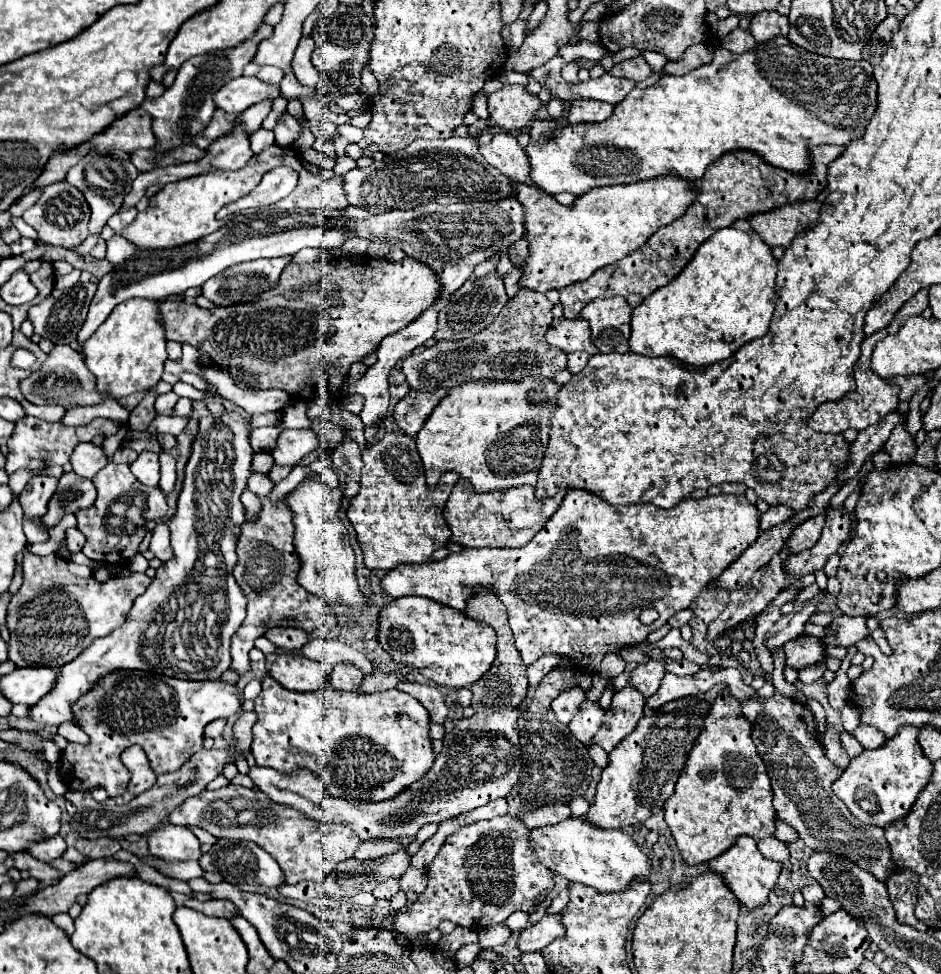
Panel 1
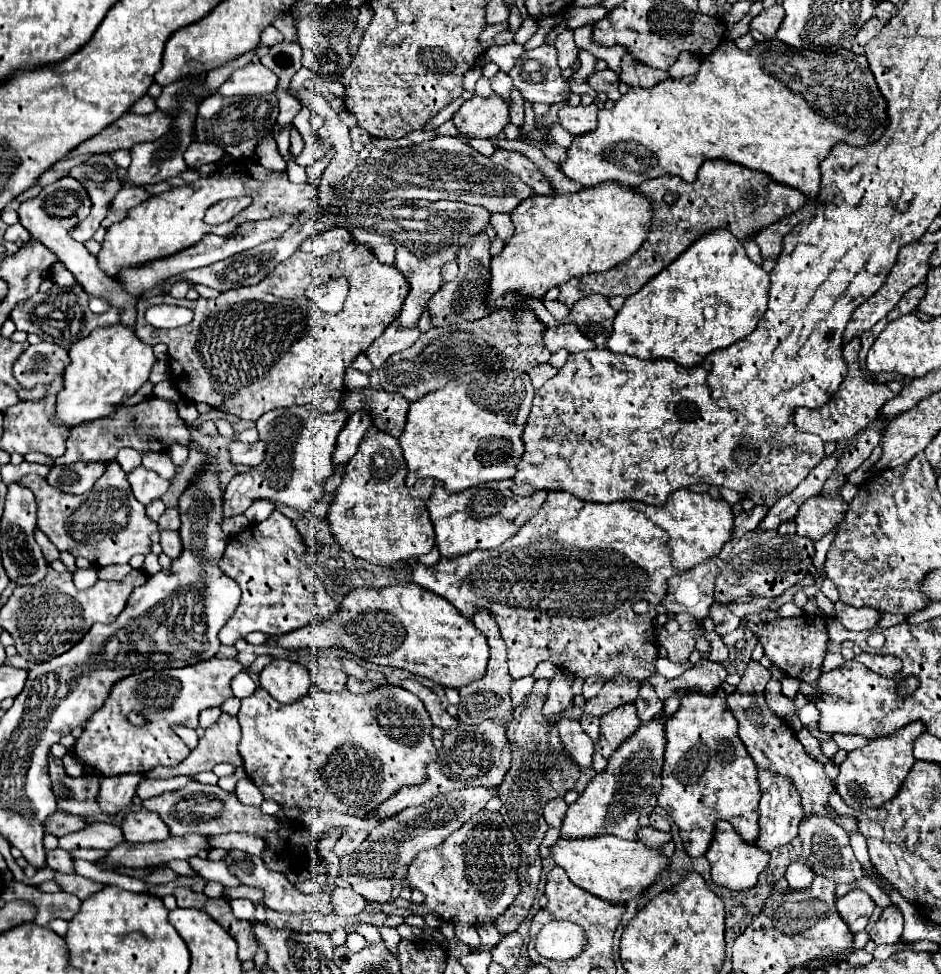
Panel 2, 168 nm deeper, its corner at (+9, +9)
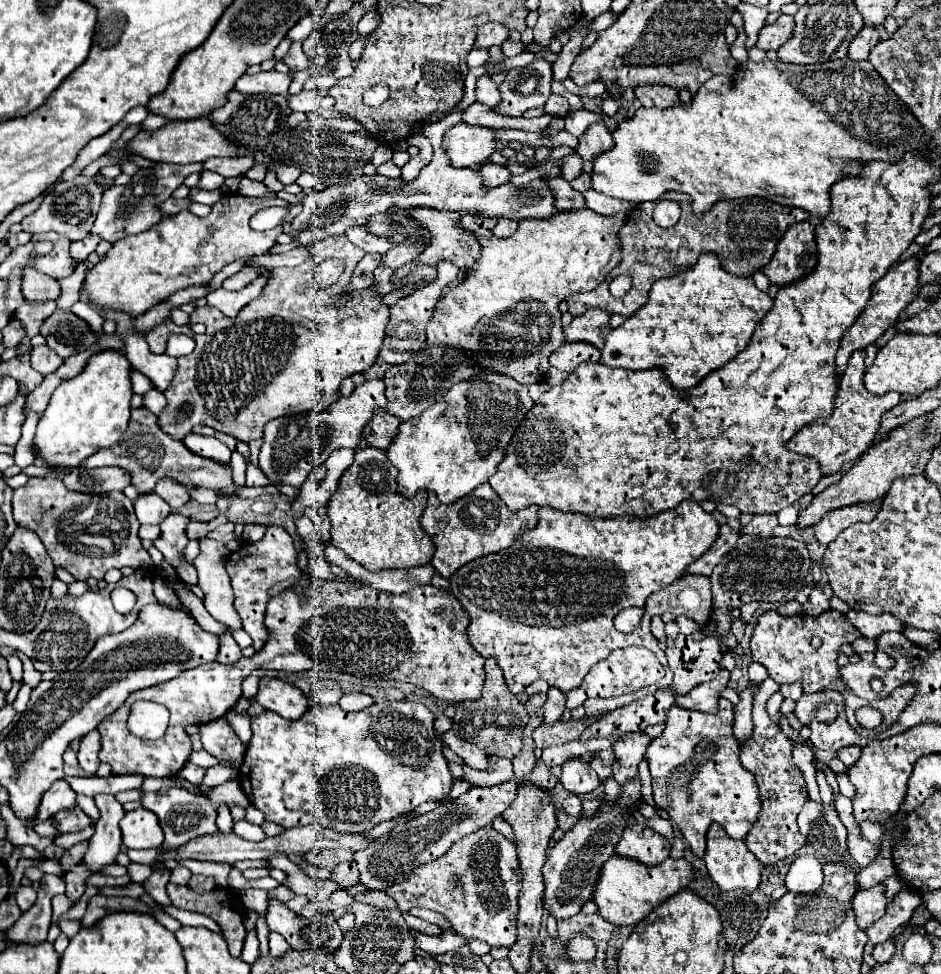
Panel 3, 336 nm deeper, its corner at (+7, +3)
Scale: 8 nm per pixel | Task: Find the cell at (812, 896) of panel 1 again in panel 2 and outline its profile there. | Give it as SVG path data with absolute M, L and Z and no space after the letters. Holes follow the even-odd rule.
M791 863L785 871L785 879L789 881L789 887L791 889L807 889L813 879L815 879L815 873L811 867L807 867L807 863Z

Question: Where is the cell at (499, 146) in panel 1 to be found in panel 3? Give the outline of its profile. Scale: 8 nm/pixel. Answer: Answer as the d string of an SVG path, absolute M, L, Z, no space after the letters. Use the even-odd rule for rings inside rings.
M561 175L555 177L543 177L543 181L549 185L553 197L555 197L555 209L557 211L571 211L571 209L581 209L585 207L583 195L575 191L569 181L565 181Z

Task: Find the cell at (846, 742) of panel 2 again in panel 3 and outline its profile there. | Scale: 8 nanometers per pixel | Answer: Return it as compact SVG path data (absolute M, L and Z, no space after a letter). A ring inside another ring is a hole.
M851 745L851 747L839 749L839 751L837 751L837 757L839 757L847 767L851 767L851 765L857 763L859 753L861 753L861 747L859 747L859 745Z

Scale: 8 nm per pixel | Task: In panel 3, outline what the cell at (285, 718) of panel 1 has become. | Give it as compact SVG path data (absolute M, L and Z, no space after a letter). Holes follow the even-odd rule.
M413 703L413 713L391 713L373 705L363 711L343 711L339 705L315 705L295 721L285 721L275 711L263 711L253 717L253 737L247 745L239 783L251 805L265 813L267 821L287 829L299 825L321 825L339 833L363 833L381 821L413 811L425 801L445 799L453 785L447 759L441 753L443 743L435 735L435 715L421 703Z

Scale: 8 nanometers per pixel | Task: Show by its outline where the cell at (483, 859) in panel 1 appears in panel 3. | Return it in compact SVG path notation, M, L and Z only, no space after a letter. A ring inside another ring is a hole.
M487 825L457 841L443 857L417 867L409 879L391 885L387 893L403 913L413 907L431 909L441 913L465 939L481 939L491 947L511 947L515 943L519 889L521 873L515 843Z

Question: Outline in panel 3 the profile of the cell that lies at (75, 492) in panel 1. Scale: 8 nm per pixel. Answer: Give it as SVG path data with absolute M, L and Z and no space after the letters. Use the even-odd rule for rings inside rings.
M95 467L95 469L73 469L61 477L63 485L79 493L103 493L119 489L123 491L131 477L121 467Z

